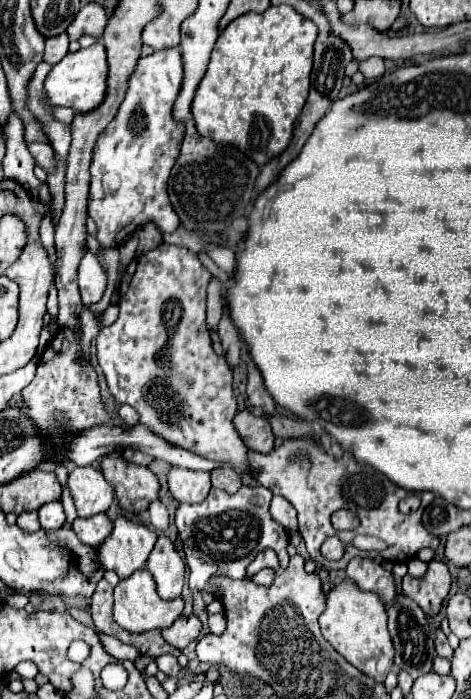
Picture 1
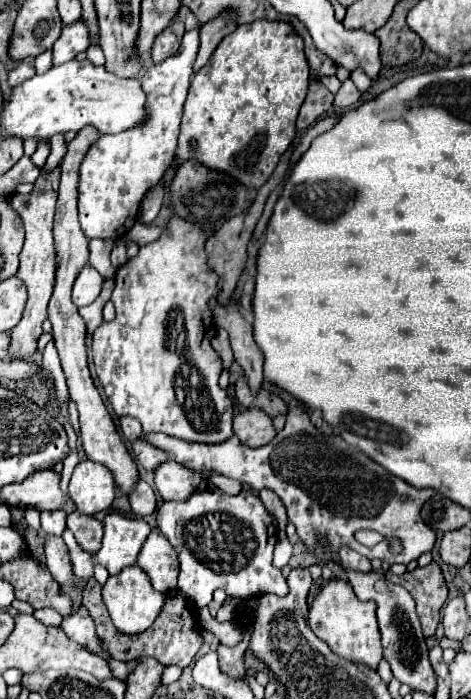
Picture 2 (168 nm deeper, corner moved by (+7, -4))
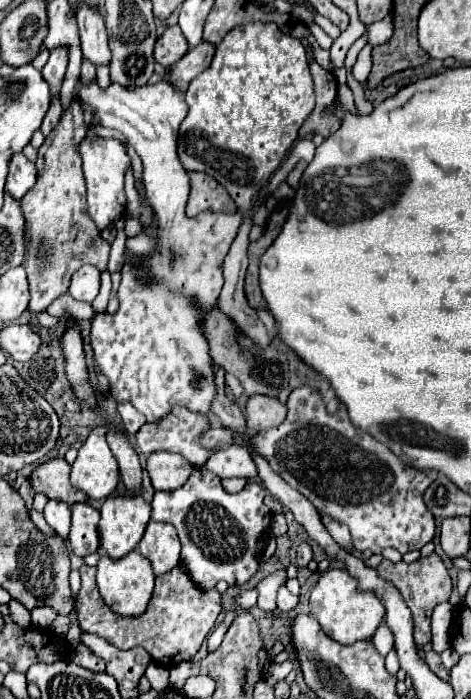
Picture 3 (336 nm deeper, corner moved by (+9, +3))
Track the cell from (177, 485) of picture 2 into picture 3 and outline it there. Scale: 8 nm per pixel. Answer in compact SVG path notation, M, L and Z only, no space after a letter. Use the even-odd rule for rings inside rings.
M155 451L147 459L147 473L155 489L177 489L181 487L193 471L193 465L181 455L169 451Z

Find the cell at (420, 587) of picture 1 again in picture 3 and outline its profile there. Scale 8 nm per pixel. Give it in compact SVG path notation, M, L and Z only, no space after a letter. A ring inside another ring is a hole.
M433 553L429 557L419 557L413 563L405 563L405 561L391 563L391 561L383 559L377 565L377 573L383 579L389 579L389 583L393 583L401 591L401 597L405 599L405 603L409 605L409 611L413 615L413 625L415 625L413 627L413 639L415 639L417 647L427 645L431 641L431 613L439 603L449 601L451 589L453 589L451 577L449 577L441 557L437 553Z

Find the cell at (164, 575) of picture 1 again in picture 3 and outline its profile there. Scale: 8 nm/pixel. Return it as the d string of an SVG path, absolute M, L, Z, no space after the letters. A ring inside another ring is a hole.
M149 521L147 531L139 543L139 551L151 561L155 575L171 571L179 563L181 553L181 543L175 527L169 523Z

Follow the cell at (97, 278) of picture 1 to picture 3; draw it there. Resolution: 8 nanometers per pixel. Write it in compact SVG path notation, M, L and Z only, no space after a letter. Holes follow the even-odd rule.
M85 265L73 273L69 293L77 301L91 303L99 293L99 269L93 265Z

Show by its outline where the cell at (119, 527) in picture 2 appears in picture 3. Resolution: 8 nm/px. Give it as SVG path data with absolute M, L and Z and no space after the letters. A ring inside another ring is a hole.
M141 495L107 497L99 521L101 549L105 549L111 559L127 555L141 541L149 519L151 505Z

